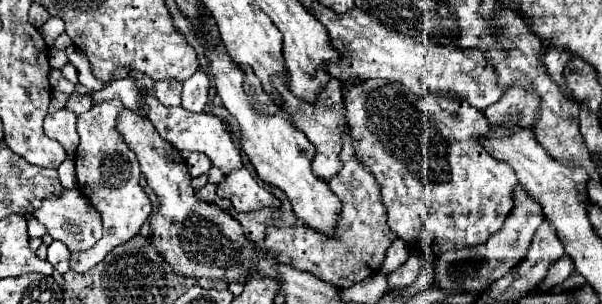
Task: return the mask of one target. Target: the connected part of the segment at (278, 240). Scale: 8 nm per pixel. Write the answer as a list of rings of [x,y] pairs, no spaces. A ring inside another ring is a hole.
[[[345,127],[343,147],[339,157],[343,163],[341,171],[335,177],[327,179],[329,189],[341,201],[341,213],[337,219],[335,235],[321,235],[309,225],[291,225],[285,229],[271,225],[267,227],[263,249],[271,253],[279,263],[287,263],[293,265],[295,269],[303,269],[335,287],[351,287],[379,271],[379,265],[385,259],[385,251],[395,239],[395,233],[391,233],[387,225],[387,209],[381,203],[379,185],[375,177],[355,155],[349,127]]]

